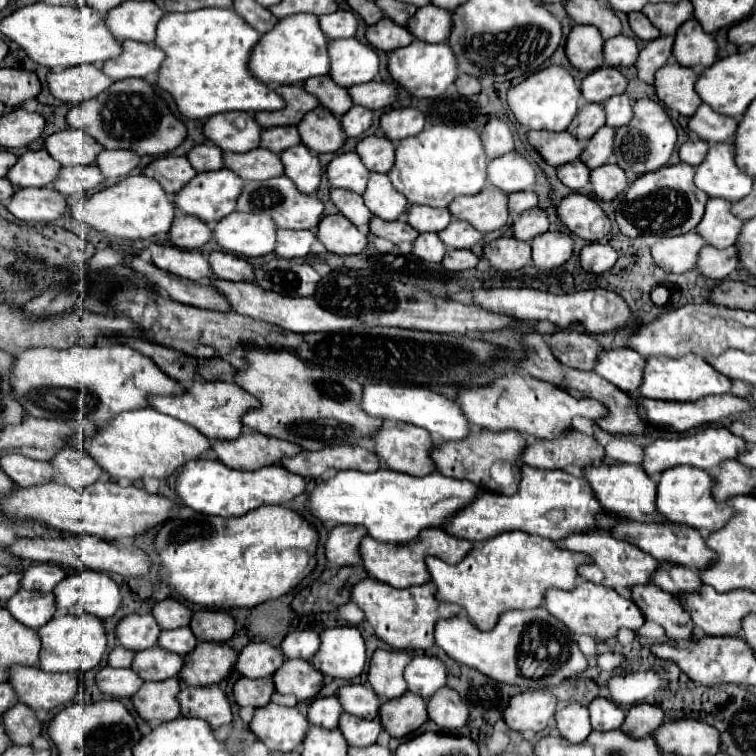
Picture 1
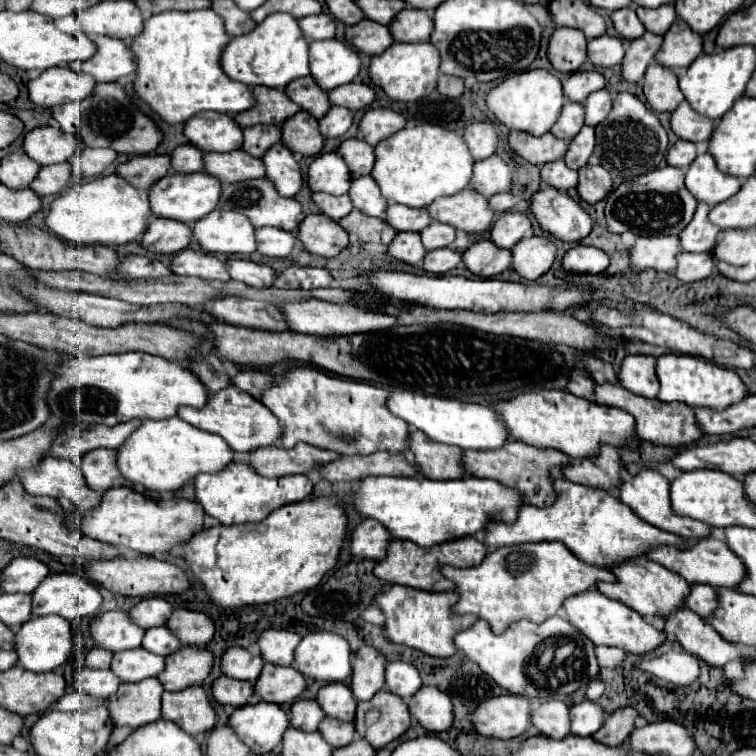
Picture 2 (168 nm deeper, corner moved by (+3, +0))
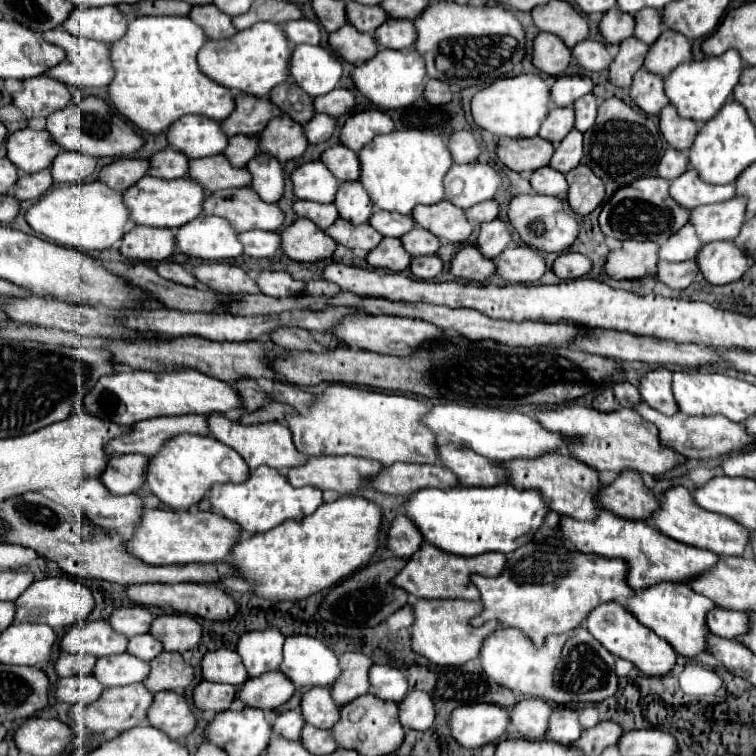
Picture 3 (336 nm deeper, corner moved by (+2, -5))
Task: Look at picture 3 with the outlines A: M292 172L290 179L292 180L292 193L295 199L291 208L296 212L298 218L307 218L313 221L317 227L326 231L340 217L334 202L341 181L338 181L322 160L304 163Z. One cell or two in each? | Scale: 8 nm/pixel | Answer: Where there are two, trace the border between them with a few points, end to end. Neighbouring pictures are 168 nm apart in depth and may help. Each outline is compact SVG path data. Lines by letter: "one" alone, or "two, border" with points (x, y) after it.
A: two, border (295, 199), (302, 198), (317, 202), (333, 203)

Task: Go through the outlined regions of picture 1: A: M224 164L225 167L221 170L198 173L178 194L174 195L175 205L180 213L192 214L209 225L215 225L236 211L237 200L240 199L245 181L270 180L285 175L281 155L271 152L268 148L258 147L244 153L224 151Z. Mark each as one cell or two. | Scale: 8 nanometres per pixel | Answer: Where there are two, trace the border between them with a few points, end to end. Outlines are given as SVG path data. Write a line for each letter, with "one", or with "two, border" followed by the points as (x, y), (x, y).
A: two, border (224, 167), (231, 169), (244, 181)

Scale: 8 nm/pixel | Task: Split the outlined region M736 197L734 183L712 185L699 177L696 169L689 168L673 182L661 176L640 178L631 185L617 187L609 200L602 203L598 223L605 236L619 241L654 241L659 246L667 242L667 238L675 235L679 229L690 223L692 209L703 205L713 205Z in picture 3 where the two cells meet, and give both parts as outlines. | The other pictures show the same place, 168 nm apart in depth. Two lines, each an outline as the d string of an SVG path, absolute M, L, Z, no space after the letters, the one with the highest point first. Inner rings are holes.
M689 168L670 186L672 200L690 210L703 205L713 205L736 197L734 183L712 185L699 177L696 169Z
M661 176L640 178L631 185L617 187L609 200L602 203L598 223L605 236L619 241L654 241L659 246L667 242L667 238L675 235L679 229L690 223L691 210L676 204L670 194L671 181Z

